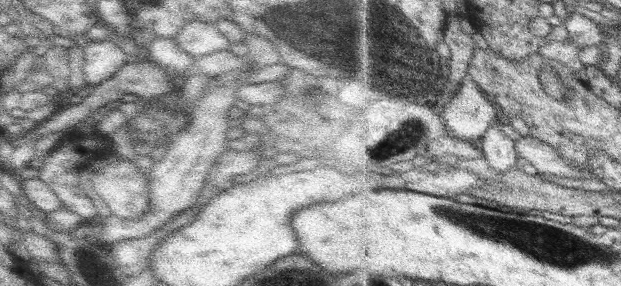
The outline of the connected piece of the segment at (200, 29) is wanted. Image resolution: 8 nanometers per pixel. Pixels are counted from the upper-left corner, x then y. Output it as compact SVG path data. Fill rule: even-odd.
M193 20L185 24L176 36L176 43L196 60L200 57L232 49L233 44L214 23Z

